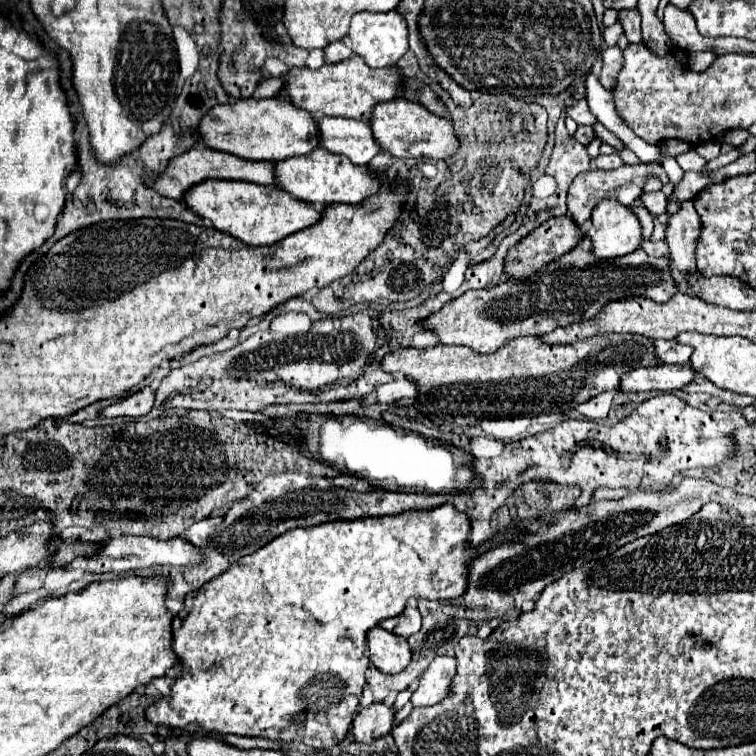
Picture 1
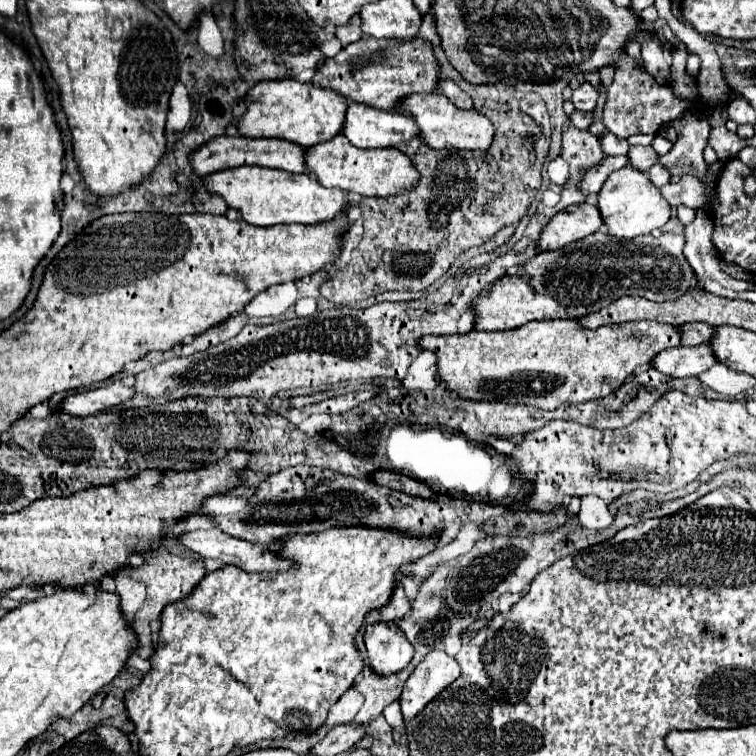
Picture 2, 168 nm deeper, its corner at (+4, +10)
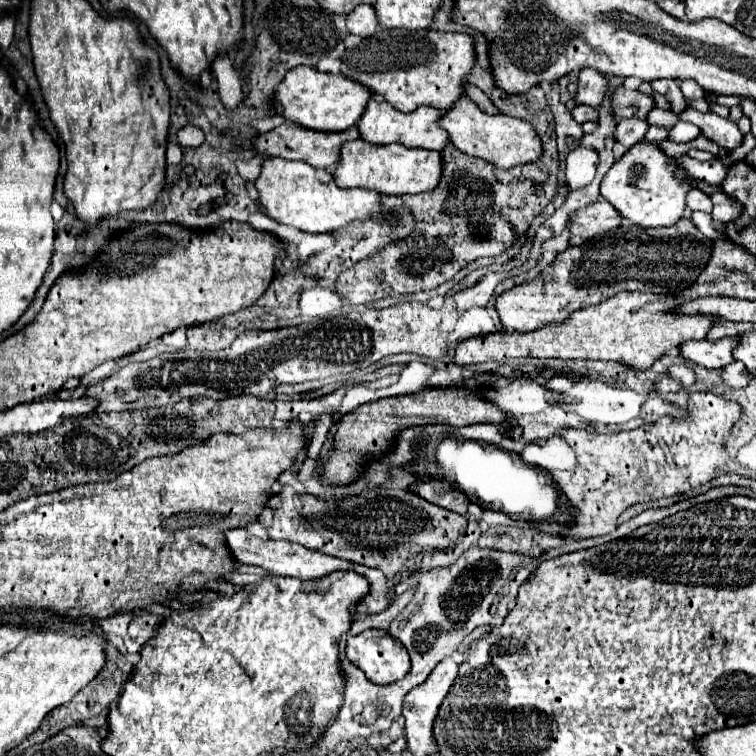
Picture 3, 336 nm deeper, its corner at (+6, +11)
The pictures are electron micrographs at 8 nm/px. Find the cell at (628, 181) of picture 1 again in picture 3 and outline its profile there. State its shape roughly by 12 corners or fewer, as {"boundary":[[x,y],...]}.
{"boundary":[[724,192],[710,194],[712,218],[732,222],[742,212],[742,204]]}

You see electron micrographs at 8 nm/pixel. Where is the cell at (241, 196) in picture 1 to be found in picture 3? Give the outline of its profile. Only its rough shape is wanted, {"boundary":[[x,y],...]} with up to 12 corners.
{"boundary":[[266,158],[254,184],[270,218],[304,232],[398,218],[380,192]]}

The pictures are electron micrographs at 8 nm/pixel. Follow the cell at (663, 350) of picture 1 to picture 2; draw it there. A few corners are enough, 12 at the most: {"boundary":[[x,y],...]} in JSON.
{"boundary":[[706,323],[678,327],[680,345],[706,343],[714,327]]}

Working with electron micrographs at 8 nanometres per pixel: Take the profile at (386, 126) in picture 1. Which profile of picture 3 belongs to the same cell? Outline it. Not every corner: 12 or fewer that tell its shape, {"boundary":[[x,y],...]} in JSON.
{"boundary":[[466,96],[440,120],[452,144],[498,168],[542,158],[532,122]]}

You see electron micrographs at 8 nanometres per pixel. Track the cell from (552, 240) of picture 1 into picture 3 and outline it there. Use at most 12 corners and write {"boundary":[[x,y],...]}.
{"boundary":[[608,200],[576,210],[570,218],[570,244],[622,224]]}

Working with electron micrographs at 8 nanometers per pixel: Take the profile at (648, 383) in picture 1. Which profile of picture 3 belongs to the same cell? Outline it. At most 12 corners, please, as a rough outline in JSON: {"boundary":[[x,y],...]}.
{"boundary":[[736,336],[690,340],[682,346],[684,360],[704,368],[732,364]]}

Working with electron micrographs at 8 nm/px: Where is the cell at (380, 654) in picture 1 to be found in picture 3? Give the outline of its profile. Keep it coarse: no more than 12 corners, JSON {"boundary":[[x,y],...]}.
{"boundary":[[386,630],[348,638],[346,658],[372,684],[392,684],[410,656]]}

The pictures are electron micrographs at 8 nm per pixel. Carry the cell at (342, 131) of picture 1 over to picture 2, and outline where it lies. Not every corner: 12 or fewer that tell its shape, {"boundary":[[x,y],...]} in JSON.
{"boundary":[[348,103],[342,135],[360,149],[418,135],[414,119]]}

